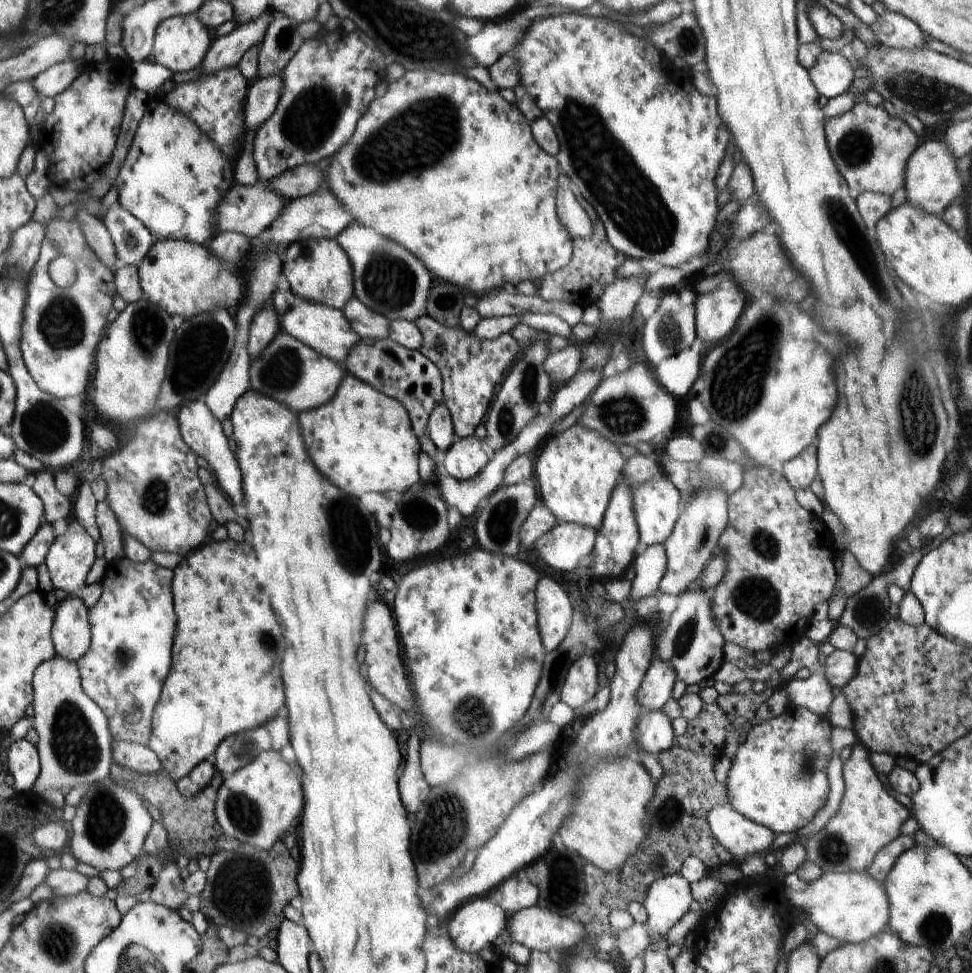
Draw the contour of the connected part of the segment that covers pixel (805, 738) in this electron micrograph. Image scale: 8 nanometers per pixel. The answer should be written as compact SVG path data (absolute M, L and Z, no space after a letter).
M790 706L777 716L760 725L754 725L747 732L736 755L731 760L725 789L728 804L744 818L769 828L780 841L789 840L804 828L825 805L829 795L827 764L833 753L831 732L833 726L826 715L818 716L807 708Z

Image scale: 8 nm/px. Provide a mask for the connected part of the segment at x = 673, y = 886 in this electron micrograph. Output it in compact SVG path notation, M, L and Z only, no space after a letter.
M679 872L660 877L650 885L647 897L643 902L644 908L647 910L645 925L651 942L650 946L656 945L660 939L665 938L670 928L690 910L692 900L690 883Z

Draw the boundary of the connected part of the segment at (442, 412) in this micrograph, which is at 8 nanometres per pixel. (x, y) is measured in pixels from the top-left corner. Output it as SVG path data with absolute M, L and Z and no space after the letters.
M443 402L440 405L436 405L430 413L427 434L440 456L446 454L453 446L455 439L453 422L447 406Z

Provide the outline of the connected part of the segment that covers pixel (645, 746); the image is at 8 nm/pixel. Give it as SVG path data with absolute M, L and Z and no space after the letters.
M662 709L640 712L635 732L640 753L659 755L672 748L677 738L671 722Z

